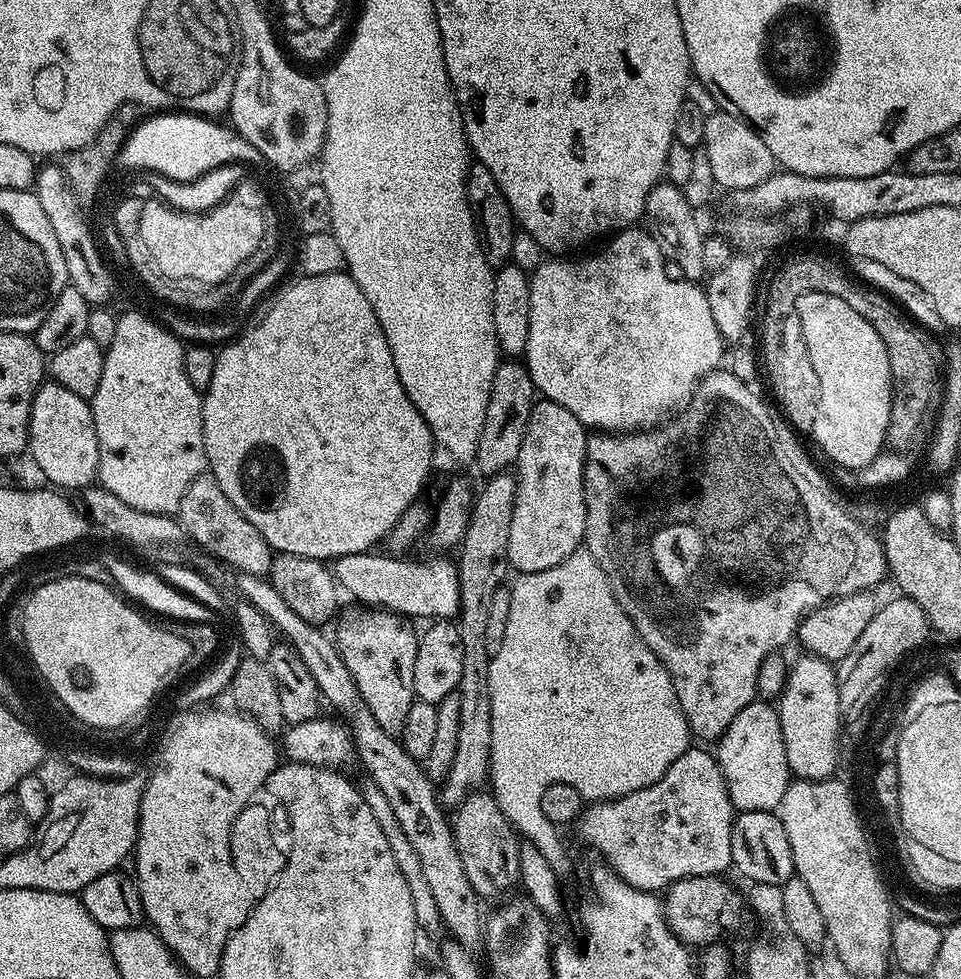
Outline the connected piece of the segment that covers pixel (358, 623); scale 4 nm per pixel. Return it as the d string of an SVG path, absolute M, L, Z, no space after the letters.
M352 606L352 609L339 617L340 625L334 632L334 643L340 652L342 662L346 662L346 670L354 678L366 706L370 706L370 714L374 714L378 726L386 730L386 734L399 738L406 726L406 714L410 714L410 706L416 699L414 690L414 658L416 657L417 629L412 629L404 621L403 615L387 610L373 610L367 606Z

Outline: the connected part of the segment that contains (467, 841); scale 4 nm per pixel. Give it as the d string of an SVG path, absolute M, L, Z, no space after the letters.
M472 790L467 795L456 812L456 820L454 816L451 821L452 837L456 840L462 866L466 869L466 878L470 878L470 886L474 886L476 895L481 898L508 892L520 884L521 841L518 833L502 814L491 791Z

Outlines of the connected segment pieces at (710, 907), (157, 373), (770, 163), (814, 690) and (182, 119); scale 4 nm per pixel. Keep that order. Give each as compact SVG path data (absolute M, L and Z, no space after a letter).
M687 876L668 885L662 896L664 921L685 946L710 946L721 939L723 928L732 928L740 916L740 896L720 876Z
M125 311L125 316L121 315L117 319L114 338L104 353L102 382L98 382L98 390L90 398L92 413L94 414L94 430L98 434L98 450L100 451L98 480L103 488L110 490L110 494L118 494L118 498L122 498L122 502L126 502L126 506L134 506L134 510L142 510L159 516L172 516L179 513L182 494L186 494L190 482L194 482L194 478L205 475L208 468L208 459L204 449L204 401L201 393L196 392L194 386L190 386L190 378L186 378L184 373L185 345L180 337L175 336L162 324L157 323L151 315L148 315L149 317L143 316L138 311Z
M717 110L708 116L702 146L706 150L706 158L710 158L714 178L721 189L753 188L758 186L758 182L770 178L778 168L776 159L770 154L770 146L762 142L759 132L733 112Z
M811 654L802 655L788 672L778 711L782 726L782 742L786 746L788 771L798 780L826 780L836 768L836 755L841 755L840 703L836 670L829 661Z
M164 112L153 116L156 117L147 117L129 133L124 141L123 149L120 151L120 164L131 166L134 169L137 169L138 166L155 167L159 173L170 176L170 178L189 178L195 176L197 172L201 172L202 168L209 172L211 169L208 164L224 165L233 157L245 157L247 160L253 161L263 157L258 148L251 146L250 142L246 142L235 129L210 121L213 119L185 112Z

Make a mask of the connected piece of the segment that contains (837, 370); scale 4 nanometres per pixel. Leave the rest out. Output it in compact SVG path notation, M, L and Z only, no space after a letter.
M806 293L797 300L798 322L801 323L802 338L805 339L806 350L809 352L810 363L814 366L814 371L818 374L818 381L821 387L820 396L817 398L817 414L814 418L813 428L810 433L811 439L816 439L816 444L832 459L833 465L840 465L846 468L862 468L871 462L880 452L884 445L884 440L888 436L888 423L890 422L890 406L892 405L892 375L890 374L890 362L886 354L886 347L883 346L882 339L879 338L874 326L866 319L849 307L847 302L834 294Z

